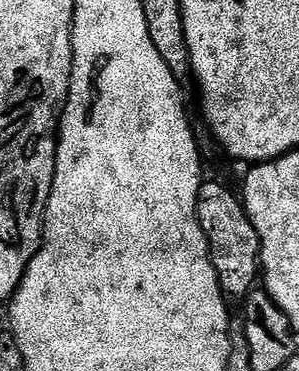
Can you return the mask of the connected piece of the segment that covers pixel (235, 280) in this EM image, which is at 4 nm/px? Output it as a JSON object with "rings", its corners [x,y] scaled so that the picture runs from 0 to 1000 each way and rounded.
{"rings":[[[682,491],[666,507],[666,604],[692,642],[706,674],[706,712],[726,725],[749,798],[776,809],[823,809],[826,798],[856,782],[863,763],[853,760],[863,752],[870,760],[873,701],[860,617],[846,617],[809,534],[789,518],[783,526],[746,493]]]}

